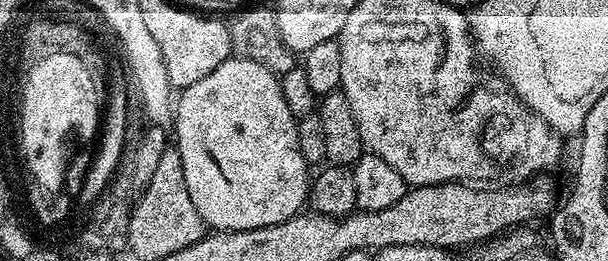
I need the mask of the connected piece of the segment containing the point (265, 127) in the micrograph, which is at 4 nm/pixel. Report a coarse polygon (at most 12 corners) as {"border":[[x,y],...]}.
{"border":[[228,57],[174,128],[204,226],[260,229],[309,201],[280,78]]}

